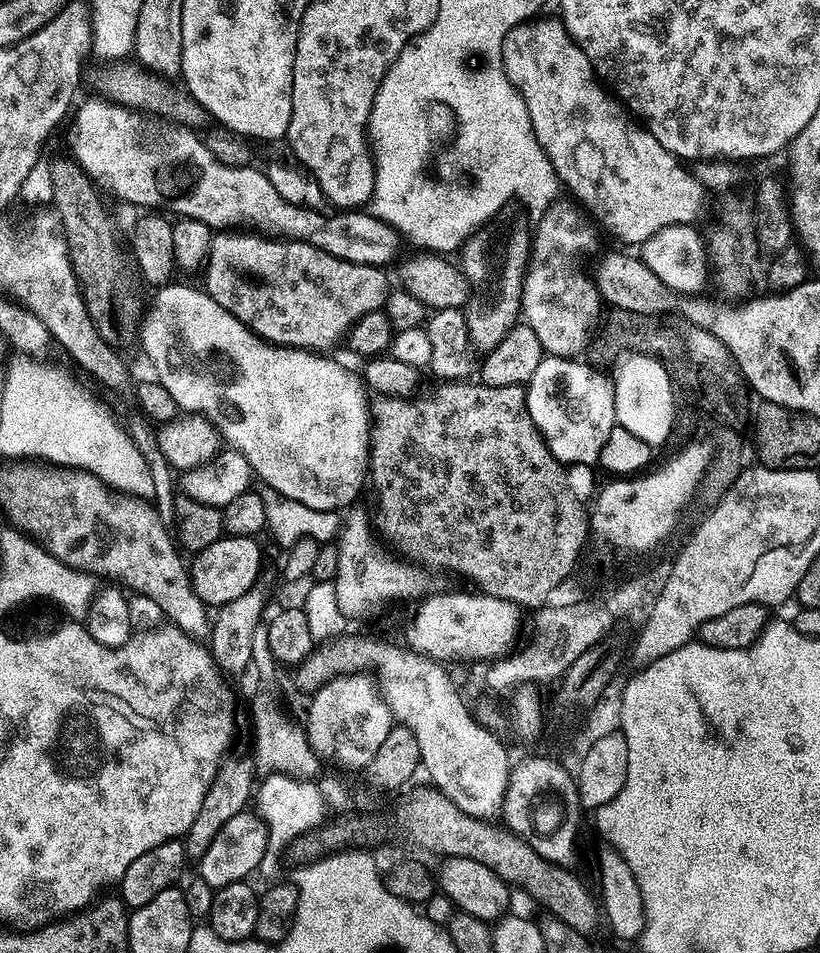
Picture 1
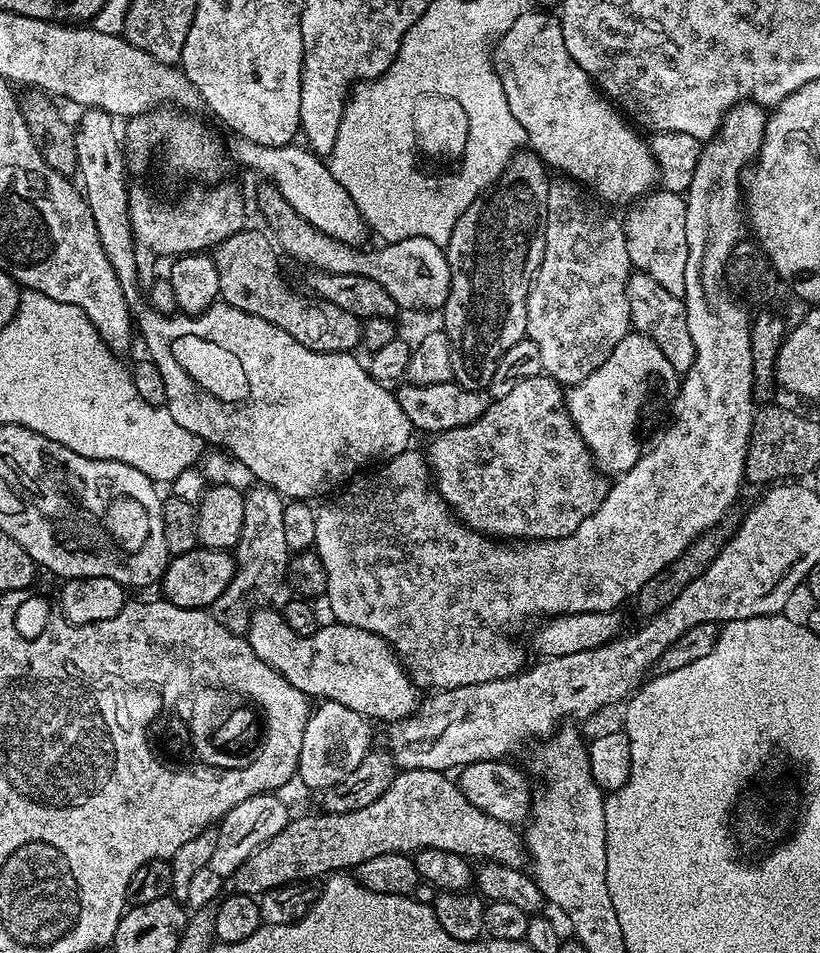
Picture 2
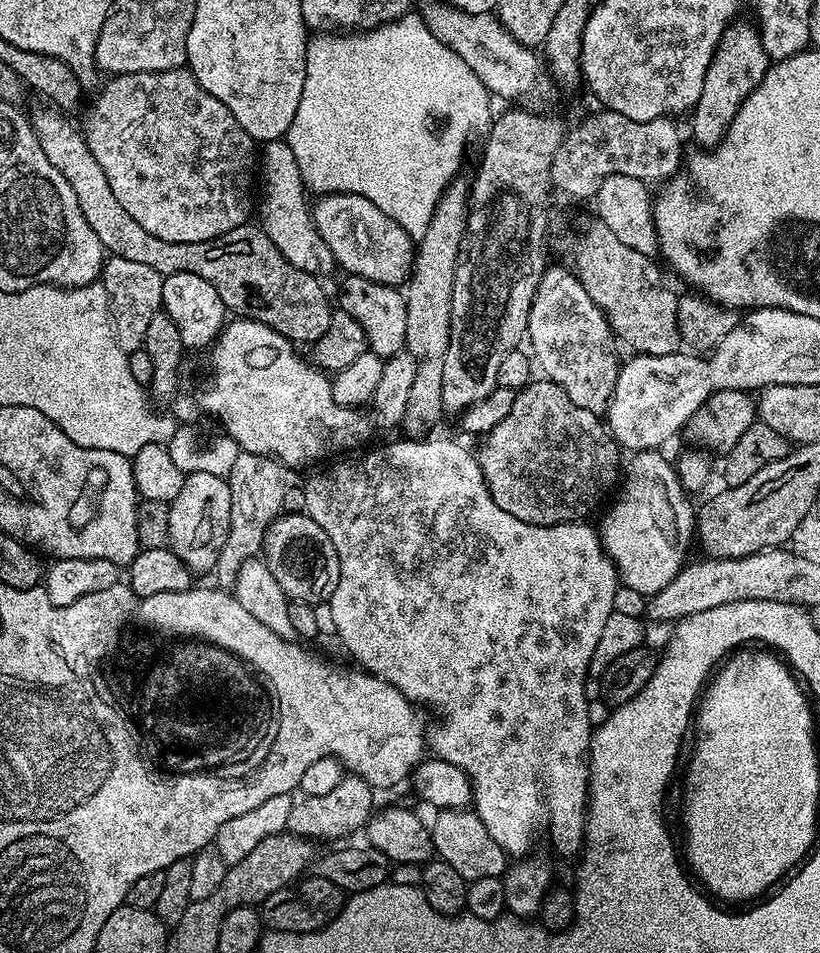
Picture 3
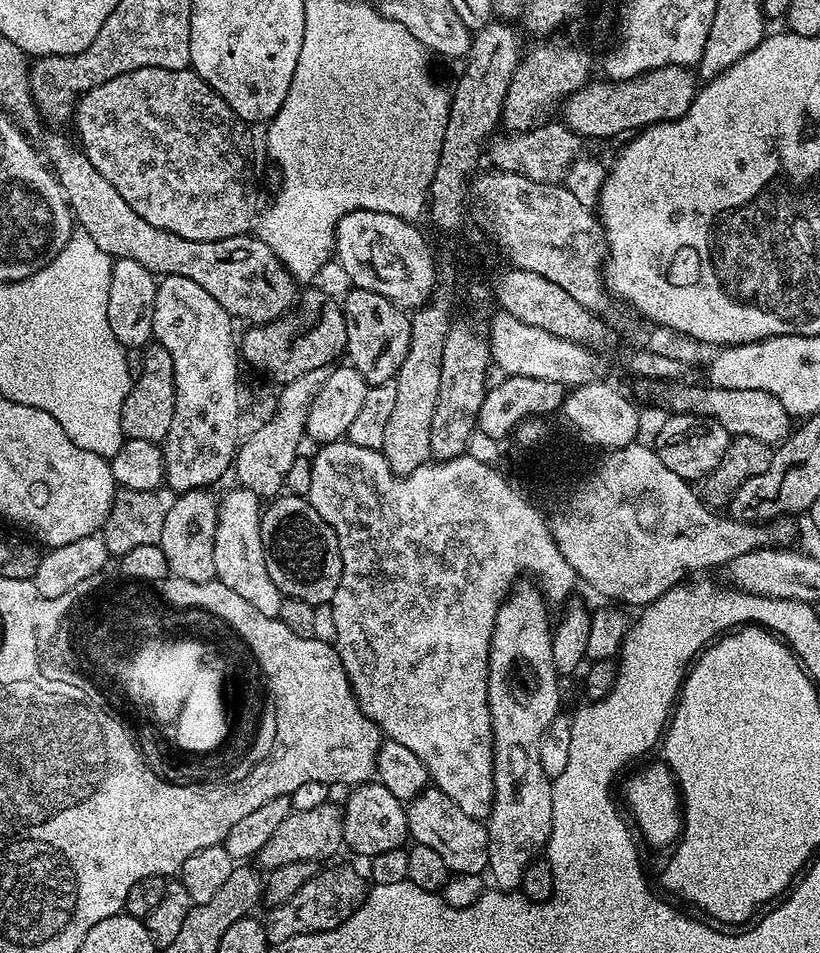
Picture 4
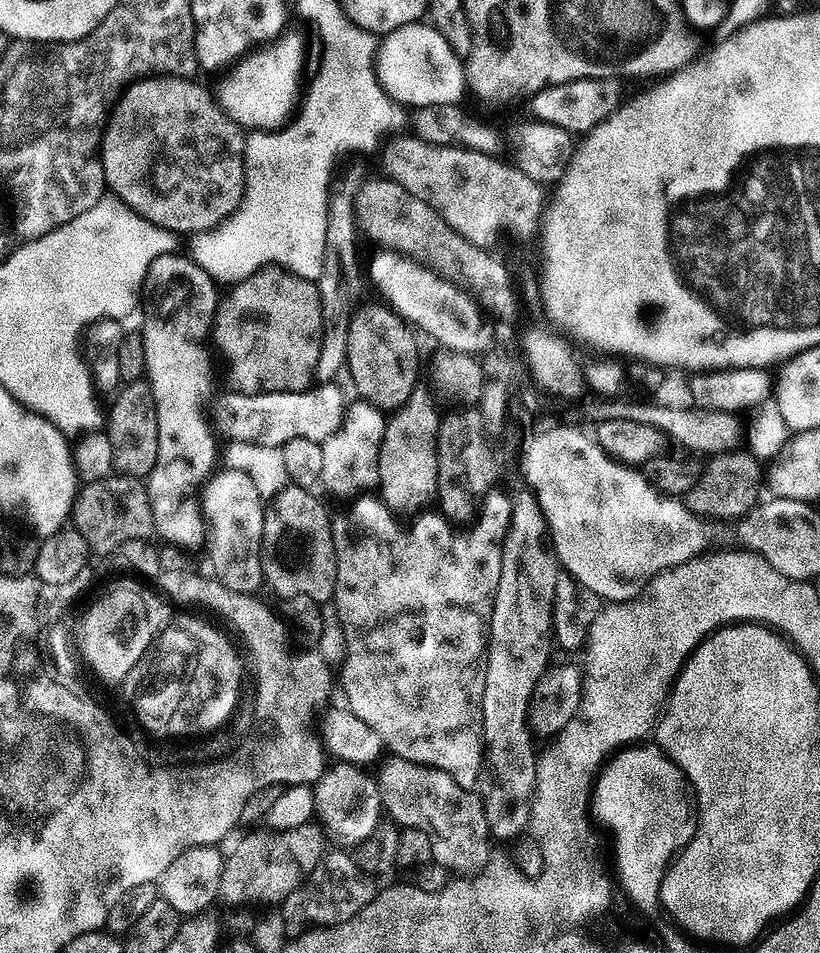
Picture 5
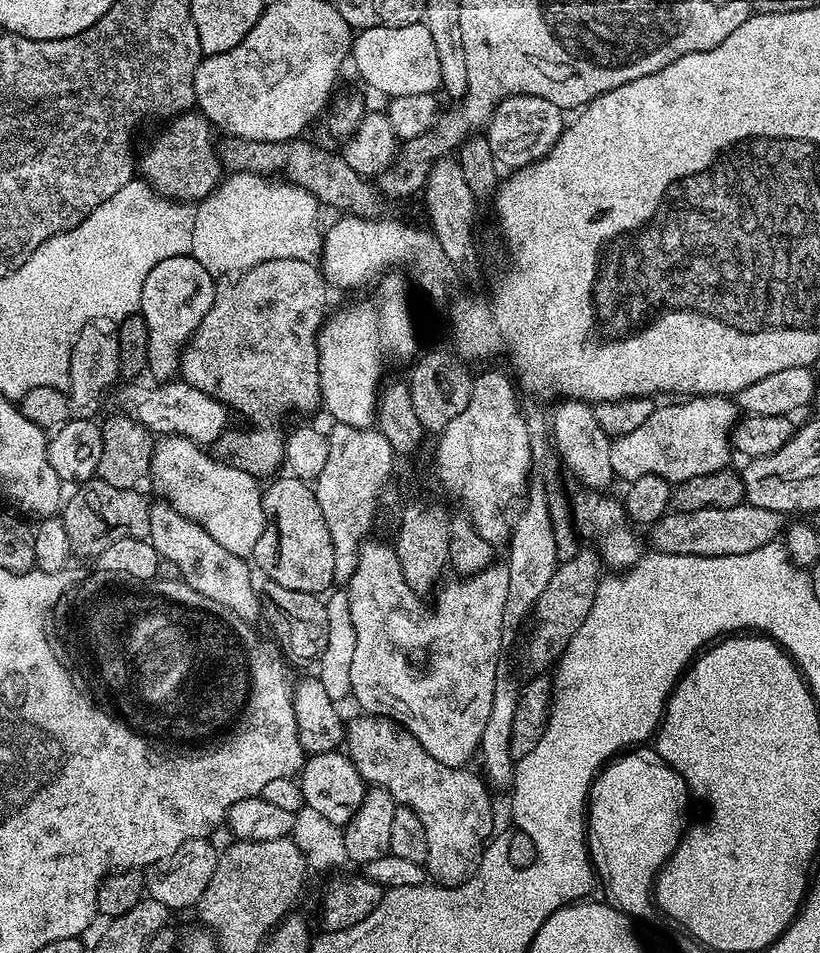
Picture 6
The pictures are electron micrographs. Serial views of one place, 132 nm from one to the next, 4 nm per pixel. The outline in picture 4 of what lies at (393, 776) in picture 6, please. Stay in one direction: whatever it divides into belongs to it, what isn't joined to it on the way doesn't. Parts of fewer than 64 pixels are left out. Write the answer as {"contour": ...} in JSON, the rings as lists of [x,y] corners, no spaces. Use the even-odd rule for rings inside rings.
{"contour":[[[429,786],[420,792],[407,805],[408,834],[415,843],[430,846],[437,854],[442,854],[442,862],[453,873],[481,874],[488,867],[488,829],[470,814],[465,814],[462,806],[454,802],[435,786]]]}

